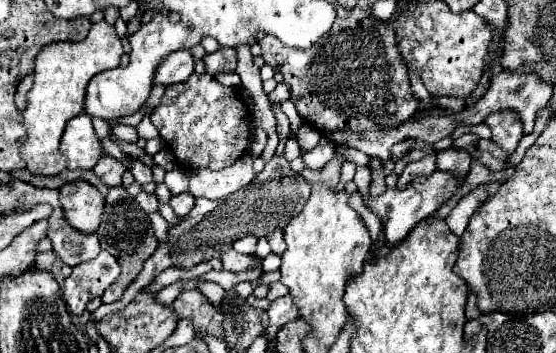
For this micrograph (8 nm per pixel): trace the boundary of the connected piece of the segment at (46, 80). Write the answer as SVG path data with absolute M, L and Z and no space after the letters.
M99 21L91 27L87 39L81 43L51 43L35 59L35 83L27 93L27 107L23 111L23 125L27 129L27 143L23 157L33 175L55 177L67 169L67 159L59 149L61 135L71 117L85 109L85 89L91 77L101 71L119 67L123 45L113 25Z

